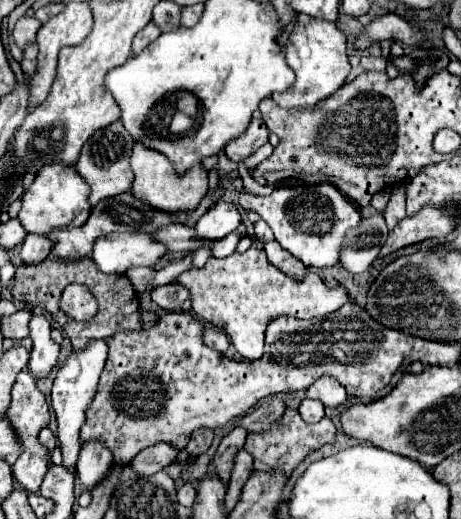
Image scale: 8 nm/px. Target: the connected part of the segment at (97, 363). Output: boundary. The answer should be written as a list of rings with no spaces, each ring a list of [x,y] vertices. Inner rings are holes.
[[[88,340],[86,348],[82,350],[72,350],[64,364],[58,368],[54,386],[52,386],[52,408],[56,412],[56,420],[58,420],[58,442],[62,448],[62,462],[66,464],[76,464],[78,460],[78,452],[80,452],[80,428],[86,420],[86,410],[96,394],[96,384],[100,378],[100,372],[104,368],[108,356],[108,346],[106,340]]]

